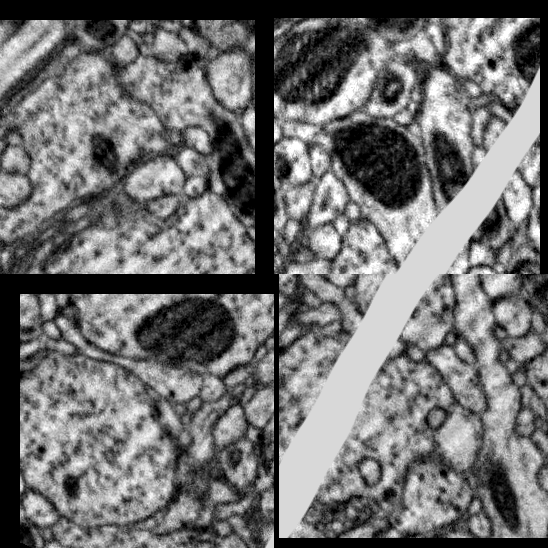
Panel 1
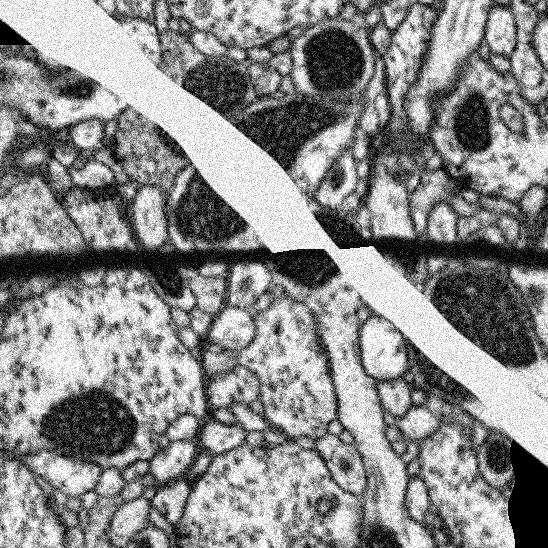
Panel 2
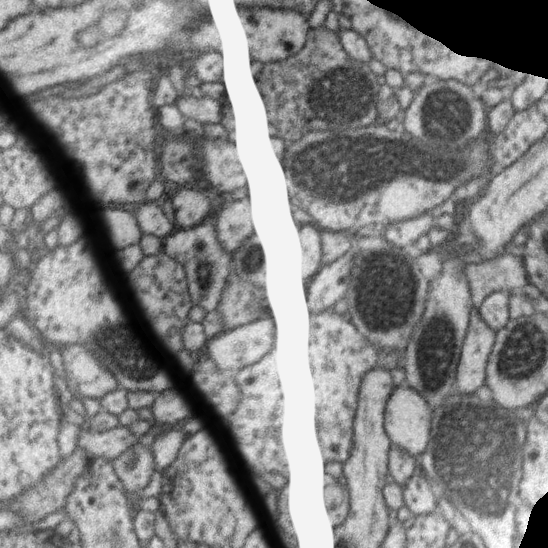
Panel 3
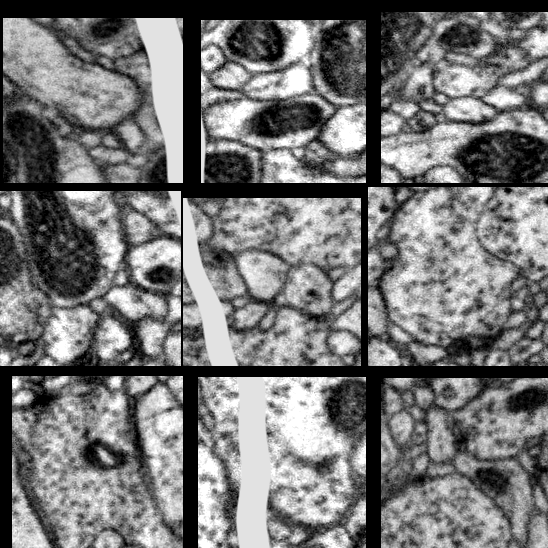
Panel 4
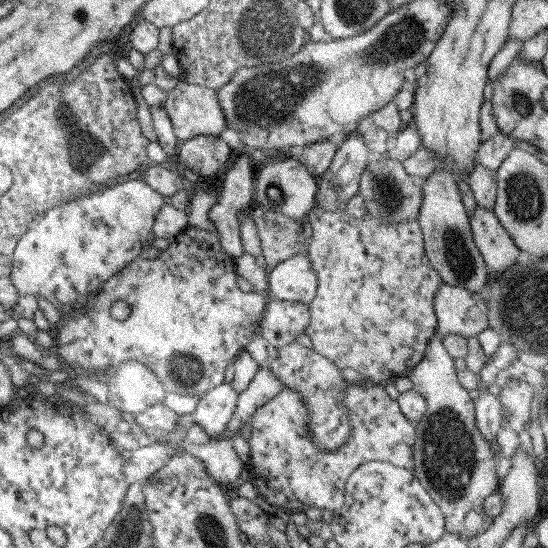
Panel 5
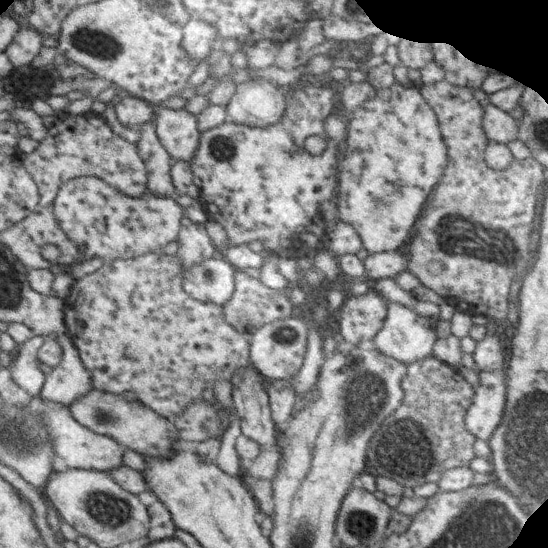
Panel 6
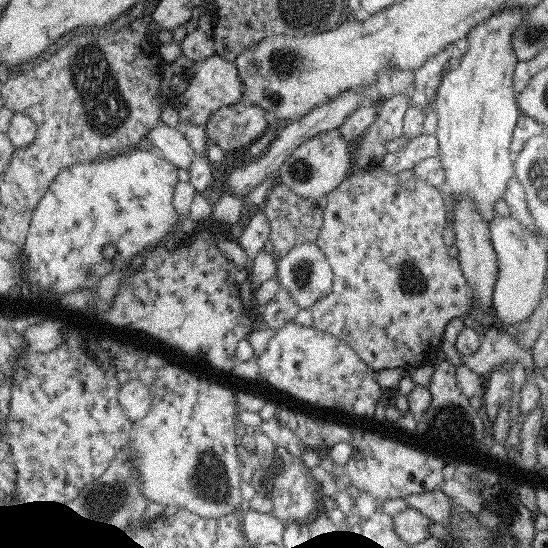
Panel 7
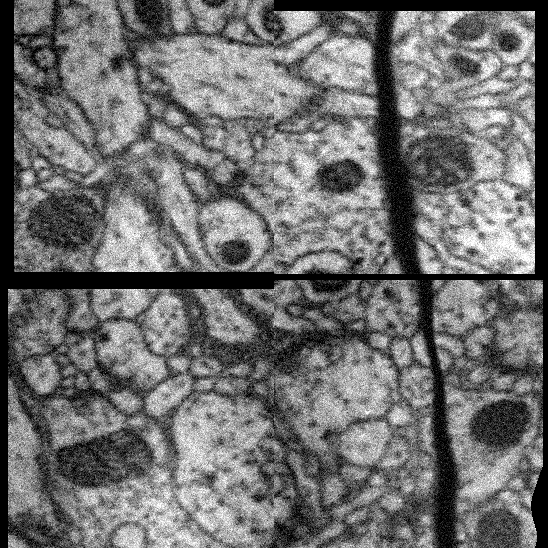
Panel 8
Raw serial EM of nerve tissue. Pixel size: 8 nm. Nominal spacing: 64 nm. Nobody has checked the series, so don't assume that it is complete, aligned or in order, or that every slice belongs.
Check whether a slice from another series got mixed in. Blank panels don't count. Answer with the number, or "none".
none

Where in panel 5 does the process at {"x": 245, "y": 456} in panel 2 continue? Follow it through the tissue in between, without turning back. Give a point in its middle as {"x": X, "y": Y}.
{"x": 291, "y": 473}

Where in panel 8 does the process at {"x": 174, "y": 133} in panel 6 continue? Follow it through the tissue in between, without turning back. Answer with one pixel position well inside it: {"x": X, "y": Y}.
{"x": 419, "y": 384}

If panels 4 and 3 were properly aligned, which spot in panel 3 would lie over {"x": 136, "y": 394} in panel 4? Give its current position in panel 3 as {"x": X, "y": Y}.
{"x": 132, "y": 210}

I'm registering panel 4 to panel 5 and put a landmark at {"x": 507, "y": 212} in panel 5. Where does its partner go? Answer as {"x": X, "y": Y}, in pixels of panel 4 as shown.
{"x": 266, "y": 60}

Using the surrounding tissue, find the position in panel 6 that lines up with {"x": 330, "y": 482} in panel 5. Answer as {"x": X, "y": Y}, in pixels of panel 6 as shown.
{"x": 45, "y": 167}

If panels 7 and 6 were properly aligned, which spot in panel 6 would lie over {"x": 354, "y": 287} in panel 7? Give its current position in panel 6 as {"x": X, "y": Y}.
{"x": 164, "y": 302}

